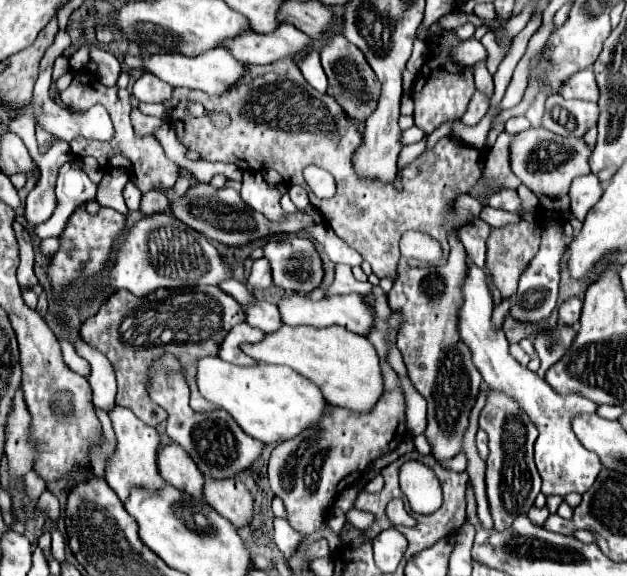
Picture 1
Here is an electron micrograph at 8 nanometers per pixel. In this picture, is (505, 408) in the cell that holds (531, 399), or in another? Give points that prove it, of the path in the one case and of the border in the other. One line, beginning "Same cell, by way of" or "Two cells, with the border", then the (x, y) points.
Two cells, with the border (485, 387), (491, 387), (496, 391), (512, 396), (512, 399), (519, 403), (519, 406), (535, 423), (538, 436), (534, 445), (534, 461), (542, 480)

